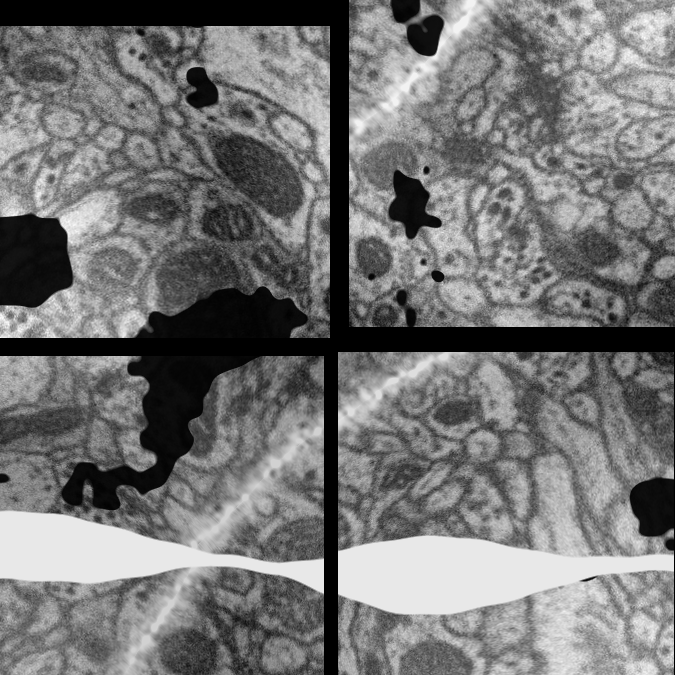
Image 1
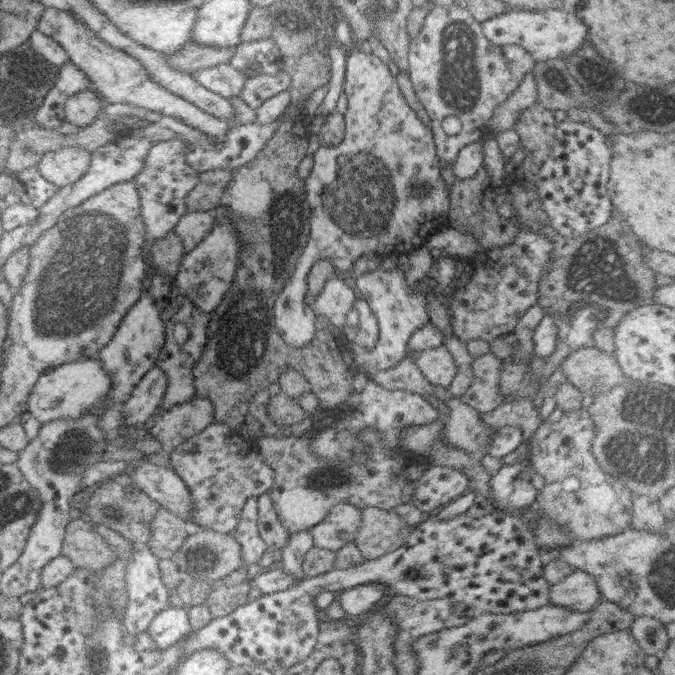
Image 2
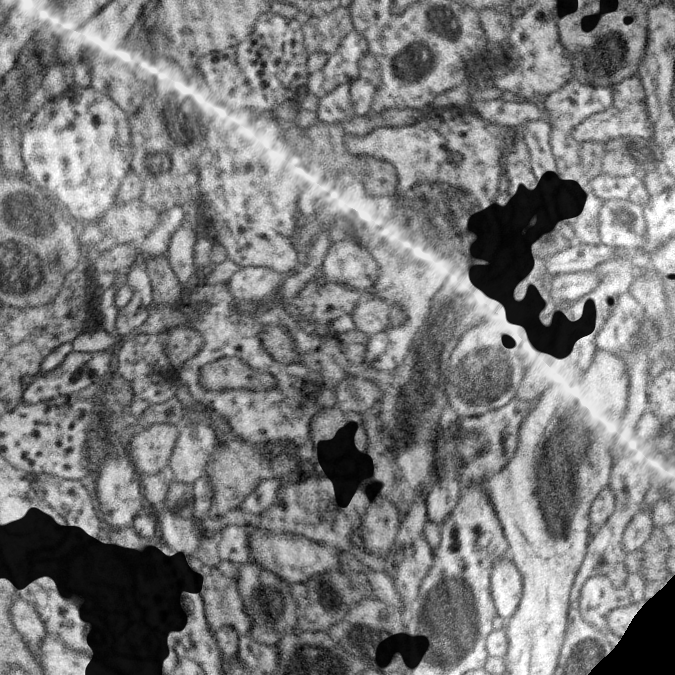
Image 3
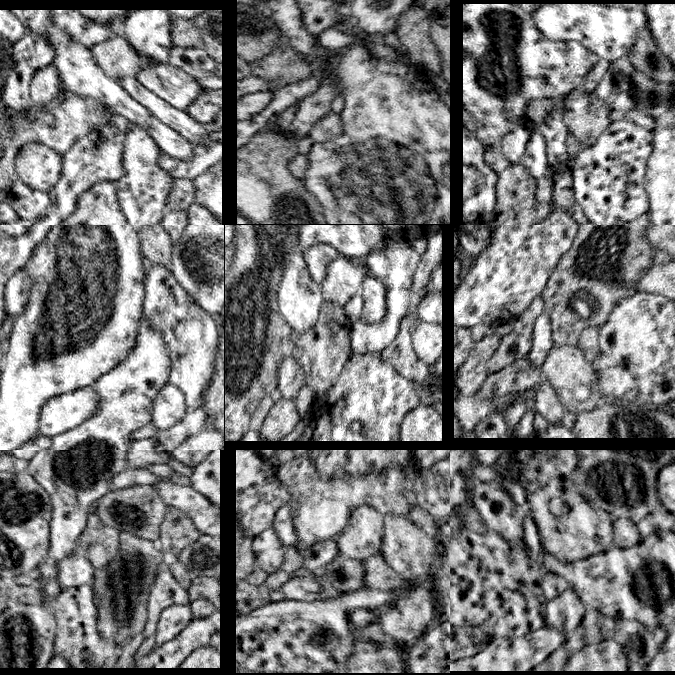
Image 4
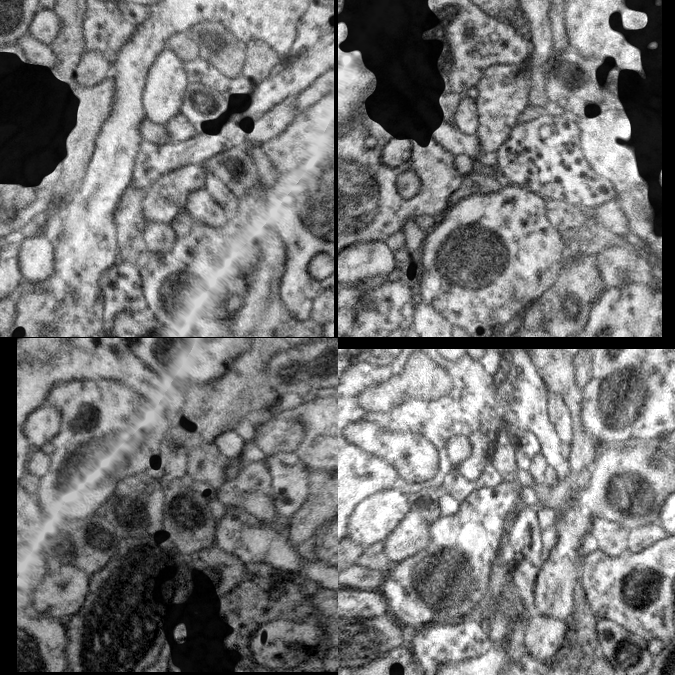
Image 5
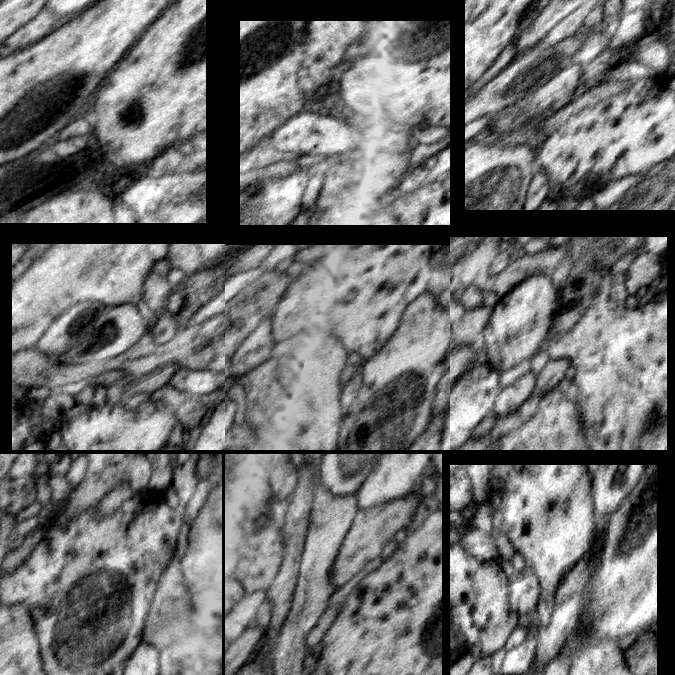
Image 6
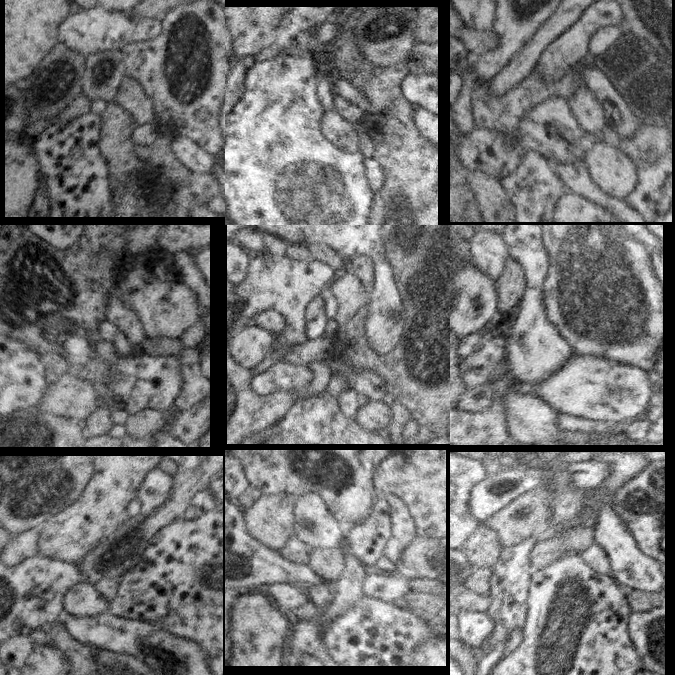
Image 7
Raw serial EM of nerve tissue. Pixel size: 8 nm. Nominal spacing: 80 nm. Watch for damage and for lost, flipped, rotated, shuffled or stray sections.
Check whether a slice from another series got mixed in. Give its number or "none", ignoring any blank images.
6

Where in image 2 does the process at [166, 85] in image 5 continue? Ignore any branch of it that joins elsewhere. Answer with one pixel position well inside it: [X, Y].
[222, 19]

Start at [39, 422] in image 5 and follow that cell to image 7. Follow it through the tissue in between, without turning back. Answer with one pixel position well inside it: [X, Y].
[611, 394]

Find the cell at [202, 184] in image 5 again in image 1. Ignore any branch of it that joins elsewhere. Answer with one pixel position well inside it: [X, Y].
[483, 509]

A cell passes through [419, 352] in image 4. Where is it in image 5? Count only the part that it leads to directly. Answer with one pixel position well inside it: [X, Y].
[435, 330]

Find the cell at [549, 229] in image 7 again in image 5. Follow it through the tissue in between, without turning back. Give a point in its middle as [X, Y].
[59, 332]

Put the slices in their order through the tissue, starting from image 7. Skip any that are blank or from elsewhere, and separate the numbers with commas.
7, 2, 4, 3, 1, 5

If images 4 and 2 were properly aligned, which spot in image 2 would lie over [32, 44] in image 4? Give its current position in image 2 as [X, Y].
[71, 65]

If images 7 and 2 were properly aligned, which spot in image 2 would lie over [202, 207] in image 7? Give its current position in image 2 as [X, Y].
[465, 221]

